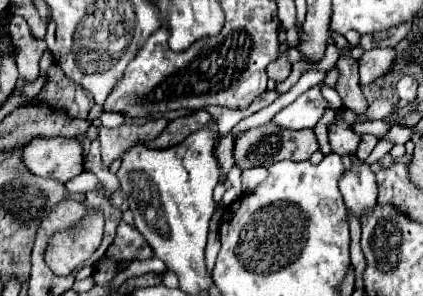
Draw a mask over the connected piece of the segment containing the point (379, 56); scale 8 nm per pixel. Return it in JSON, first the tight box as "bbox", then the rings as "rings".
{"bbox":[358,48,396,84],"rings":[[[376,48],[368,50],[358,58],[360,64],[360,84],[370,84],[392,68],[396,52],[392,48]]]}

